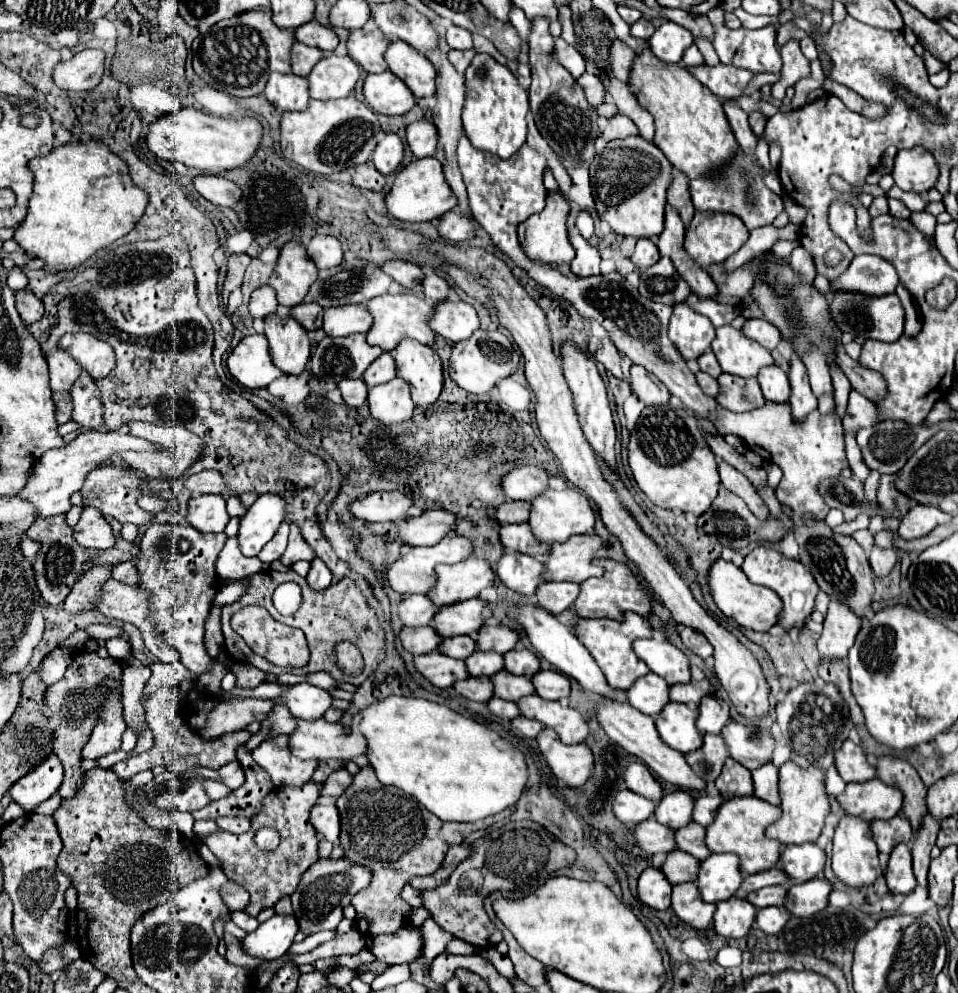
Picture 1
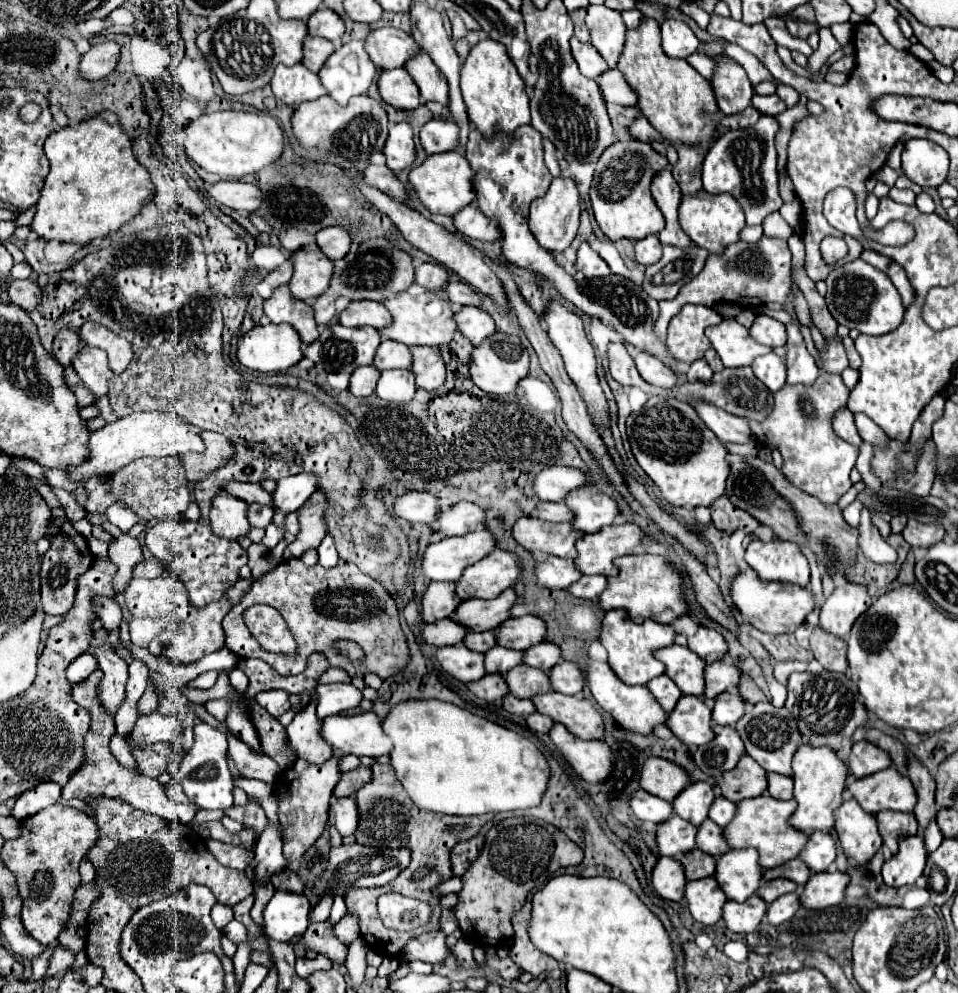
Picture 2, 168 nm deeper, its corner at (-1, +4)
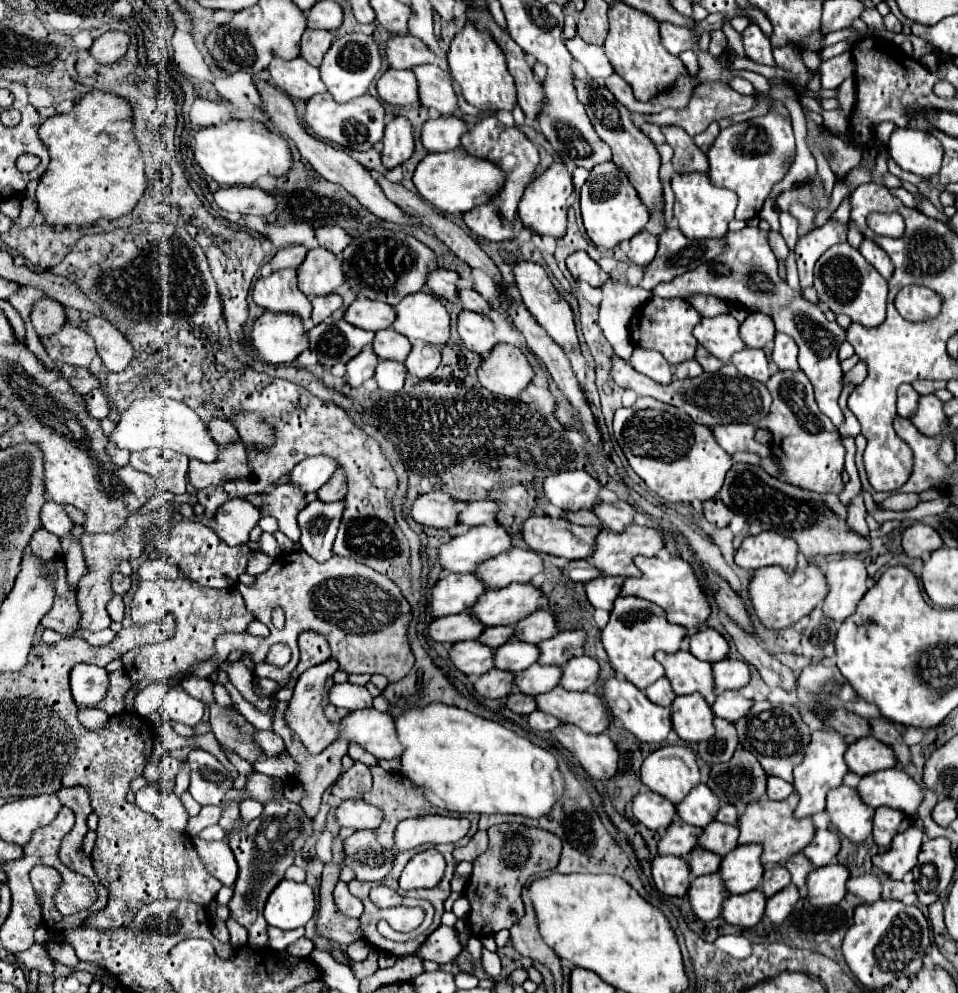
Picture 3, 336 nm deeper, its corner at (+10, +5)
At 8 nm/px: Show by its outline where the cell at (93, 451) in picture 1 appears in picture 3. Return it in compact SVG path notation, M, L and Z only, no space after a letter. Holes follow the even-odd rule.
M164 396L134 400L120 416L120 422L116 422L112 434L108 436L108 442L130 452L144 448L170 448L200 462L214 462L218 456L218 446L196 416L196 412L192 412L192 408L188 408L186 404Z

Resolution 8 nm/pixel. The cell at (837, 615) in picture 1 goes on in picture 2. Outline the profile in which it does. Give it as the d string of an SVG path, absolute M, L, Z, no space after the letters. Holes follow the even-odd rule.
M845 583L841 587L835 587L835 591L823 603L819 625L831 631L833 635L847 637L847 631L851 631L855 619L863 611L867 611L869 605L871 605L871 597L865 585Z

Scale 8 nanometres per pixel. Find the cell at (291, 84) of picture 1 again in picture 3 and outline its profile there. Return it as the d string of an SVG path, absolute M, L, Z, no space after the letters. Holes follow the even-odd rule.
M294 58L294 60L272 60L268 66L270 78L276 88L286 92L290 98L298 100L308 100L314 94L326 92L324 82L320 80L318 68L310 66L304 58Z

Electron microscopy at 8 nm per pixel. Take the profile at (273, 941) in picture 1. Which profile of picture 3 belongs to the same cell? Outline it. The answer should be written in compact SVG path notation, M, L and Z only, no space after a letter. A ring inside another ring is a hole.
M282 880L266 900L264 918L280 930L304 926L314 914L314 892L308 884Z

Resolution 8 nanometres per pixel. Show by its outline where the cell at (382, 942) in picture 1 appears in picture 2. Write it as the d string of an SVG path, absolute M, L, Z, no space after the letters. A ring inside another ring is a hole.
M423 933L415 939L411 939L403 951L403 957L407 961L419 959L425 963L443 963L451 955L451 949L445 943L445 933Z

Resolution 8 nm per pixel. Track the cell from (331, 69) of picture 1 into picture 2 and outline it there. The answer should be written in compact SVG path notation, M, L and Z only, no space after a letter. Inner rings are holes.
M365 41L341 45L319 71L323 85L339 105L347 105L351 97L367 93L375 75L377 67L365 51Z

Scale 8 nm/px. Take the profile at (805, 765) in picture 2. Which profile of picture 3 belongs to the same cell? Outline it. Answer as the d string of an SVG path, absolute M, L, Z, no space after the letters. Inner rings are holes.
M824 730L812 732L804 760L794 768L794 790L800 796L800 802L794 810L794 818L808 818L818 812L824 812L826 794L836 786L840 786L842 776L848 772L848 766L844 762L844 752L846 744L838 732L824 732Z

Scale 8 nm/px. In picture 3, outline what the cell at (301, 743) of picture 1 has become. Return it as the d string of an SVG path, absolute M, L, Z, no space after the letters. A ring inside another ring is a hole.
M374 708L354 710L336 724L338 736L348 744L356 742L360 748L376 758L398 758L402 746L396 738L394 718Z

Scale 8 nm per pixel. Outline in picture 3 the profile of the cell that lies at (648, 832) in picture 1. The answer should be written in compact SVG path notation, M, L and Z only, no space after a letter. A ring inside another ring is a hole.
M674 818L674 822L662 832L658 842L658 854L672 854L672 856L688 856L696 848L696 840L702 834L700 828Z

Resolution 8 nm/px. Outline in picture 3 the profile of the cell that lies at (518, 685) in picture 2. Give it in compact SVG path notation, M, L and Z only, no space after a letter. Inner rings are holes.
M532 664L530 668L522 670L514 676L512 692L522 692L528 696L538 696L552 690L562 676L562 668L558 666L540 666Z

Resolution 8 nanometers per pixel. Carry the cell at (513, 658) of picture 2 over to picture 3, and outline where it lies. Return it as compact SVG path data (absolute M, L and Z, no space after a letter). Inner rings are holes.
M512 640L494 650L494 668L508 670L508 672L520 672L532 666L536 658L538 658L538 648L534 644Z

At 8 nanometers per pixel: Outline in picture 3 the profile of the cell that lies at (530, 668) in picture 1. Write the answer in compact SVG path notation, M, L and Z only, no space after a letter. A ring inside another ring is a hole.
M566 630L548 638L546 642L536 644L540 650L538 664L564 666L572 658L572 648L580 648L586 634L582 630Z

